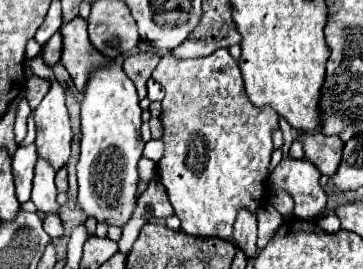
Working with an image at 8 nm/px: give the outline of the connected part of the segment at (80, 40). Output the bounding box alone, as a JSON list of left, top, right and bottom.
[61,18,109,92]

